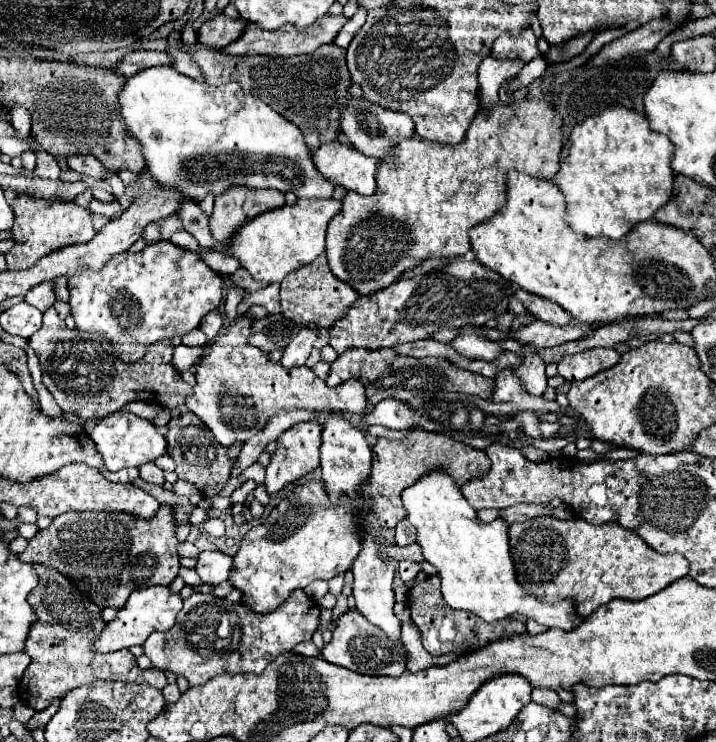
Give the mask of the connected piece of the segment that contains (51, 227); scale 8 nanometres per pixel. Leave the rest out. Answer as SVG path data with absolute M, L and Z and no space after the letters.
M19 195L15 197L13 213L15 225L11 227L11 239L15 245L5 255L7 269L31 269L43 255L49 255L51 251L57 251L65 245L87 243L95 235L91 213L73 201L47 201L35 199L31 195Z

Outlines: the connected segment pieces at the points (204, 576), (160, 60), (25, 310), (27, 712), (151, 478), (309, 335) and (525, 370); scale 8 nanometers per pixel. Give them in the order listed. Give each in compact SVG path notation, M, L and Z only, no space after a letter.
M203 551L199 555L195 571L199 573L203 583L219 585L229 579L229 573L233 569L233 557L221 553L221 551Z
M133 51L127 53L127 57L117 63L115 71L119 75L131 77L143 71L145 67L157 67L157 65L171 65L171 55L167 51Z
M23 301L3 311L1 327L11 335L21 335L29 339L35 331L41 329L41 319L43 319L43 313Z
M17 703L15 707L13 707L13 717L17 719L17 721L21 721L21 723L27 723L31 717L33 717L33 709L31 707L27 707L27 705L23 705L23 703Z
M145 463L145 467L139 467L139 473L141 473L141 479L145 479L149 483L157 483L157 485L165 483L163 471L155 463Z
M303 327L297 337L291 341L291 345L285 349L283 357L281 357L281 365L283 367L299 367L305 365L315 339L319 337L319 329L317 327Z
M523 345L523 347L525 347L525 359L523 359L523 365L517 367L519 377L523 379L523 385L531 395L543 395L547 387L545 361L537 353L535 345Z

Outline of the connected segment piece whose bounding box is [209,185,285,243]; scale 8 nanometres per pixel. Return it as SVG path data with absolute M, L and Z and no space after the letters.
M245 185L231 187L215 197L213 215L209 219L211 233L217 241L225 243L235 233L235 227L247 219L281 207L285 203L285 193L277 189L251 189Z

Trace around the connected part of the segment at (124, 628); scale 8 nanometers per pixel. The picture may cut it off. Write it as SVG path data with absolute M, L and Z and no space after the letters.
M153 585L153 587L145 587L145 589L135 589L131 593L131 597L127 599L125 607L117 613L117 617L113 621L107 623L107 627L95 641L95 651L107 653L107 651L141 645L153 631L169 631L175 625L175 617L179 613L181 605L183 605L183 601L181 601L179 593L173 593L169 587Z

